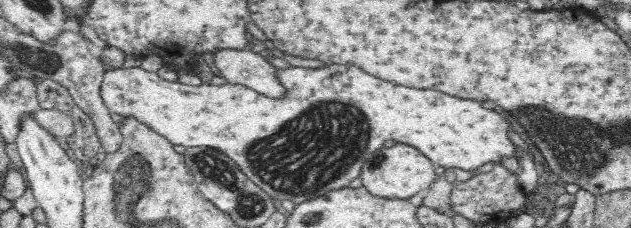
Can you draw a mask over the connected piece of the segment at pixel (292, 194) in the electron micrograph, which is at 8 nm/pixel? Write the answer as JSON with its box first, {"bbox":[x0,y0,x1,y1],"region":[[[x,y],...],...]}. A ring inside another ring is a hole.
{"bbox":[100,64,519,204],"region":[[[330,64],[312,69],[290,67],[278,70],[278,77],[288,89],[288,96],[282,100],[270,100],[241,84],[188,86],[162,79],[157,73],[142,67],[122,66],[106,69],[100,94],[116,119],[137,120],[173,145],[216,148],[228,154],[244,170],[243,173],[274,200],[292,200],[296,204],[348,187],[354,178],[360,176],[369,155],[380,150],[386,140],[416,146],[432,162],[445,169],[476,170],[488,162],[501,164],[506,158],[519,159],[518,146],[510,138],[510,132],[514,132],[512,122],[502,112],[496,112],[498,108],[482,108],[479,100],[462,100],[436,90],[404,88],[378,80],[378,77],[354,65]]]}

